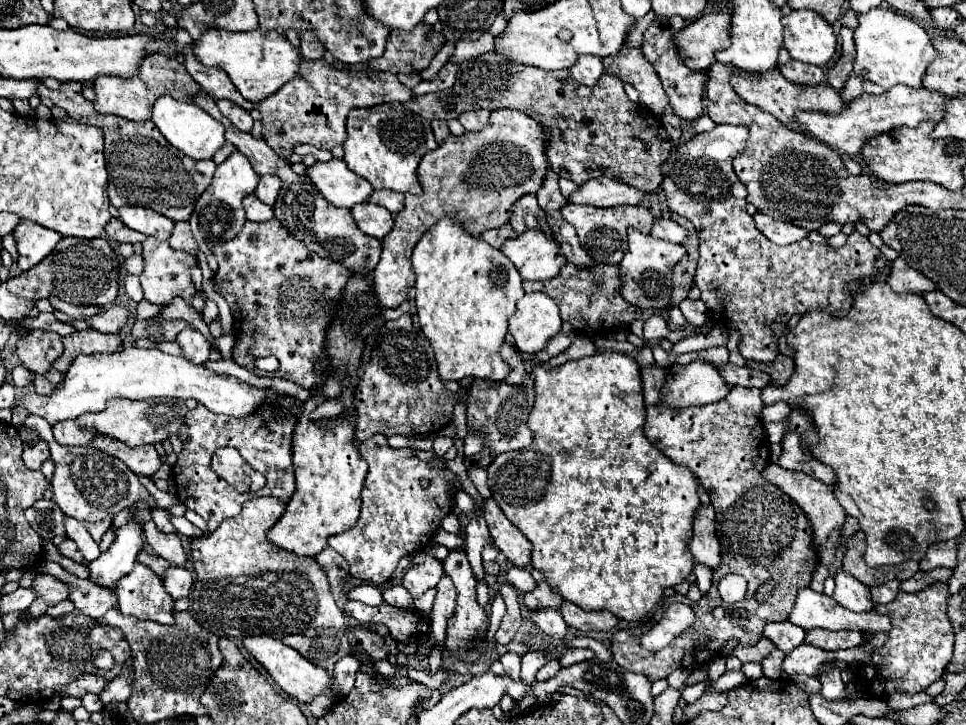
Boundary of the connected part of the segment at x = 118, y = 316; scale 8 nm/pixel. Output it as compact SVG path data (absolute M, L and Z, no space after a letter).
M109 307L107 311L99 313L99 315L93 315L93 317L87 317L85 321L95 329L95 331L101 331L101 333L117 333L125 323L127 319L131 317L131 311L127 307Z

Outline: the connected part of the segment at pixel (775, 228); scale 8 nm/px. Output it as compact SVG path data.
M755 213L753 215L757 229L773 243L777 245L789 245L795 241L801 241L803 237L807 237L809 233L803 231L801 227L795 227L791 223L783 223L783 221L775 221L773 217L767 217L763 213Z

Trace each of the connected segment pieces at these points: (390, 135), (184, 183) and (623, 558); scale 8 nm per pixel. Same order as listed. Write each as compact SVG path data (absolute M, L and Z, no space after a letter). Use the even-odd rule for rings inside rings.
M383 103L371 109L351 109L347 117L347 139L343 143L347 167L367 179L375 189L419 195L421 183L417 165L421 157L437 149L433 129L427 119L405 109L401 103Z
M67 81L61 83L57 91L47 89L43 83L37 83L39 97L49 97L57 107L65 109L67 115L79 123L95 125L103 131L105 137L105 159L107 159L107 173L109 173L109 201L117 209L123 205L139 205L149 207L173 221L187 221L193 213L193 207L201 193L209 187L215 163L203 161L195 163L195 159L187 159L181 151L175 151L159 135L159 129L153 121L131 123L127 119L119 119L115 115L99 115L93 109L93 103L83 97L83 83Z
M595 353L591 357L583 357L577 361L567 361L555 369L543 369L541 365L533 367L535 377L535 405L529 413L527 425L535 433L535 439L529 449L517 449L509 453L501 453L493 459L489 465L489 489L497 505L503 509L507 519L519 527L525 537L533 543L531 551L531 565L545 575L545 581L553 591L563 595L563 599L575 603L577 607L585 611L611 611L619 619L629 622L639 622L647 613L653 611L653 607L661 601L663 591L667 587L677 587L681 581L685 581L693 569L693 555L689 549L693 531L693 517L699 507L699 495L697 495L697 477L683 465L675 465L671 459L667 459L663 453L659 453L645 437L643 423L645 423L645 403L641 393L641 377L639 377L639 365L635 359L623 355L623 353Z

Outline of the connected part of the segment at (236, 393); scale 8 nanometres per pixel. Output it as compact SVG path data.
M129 347L129 349L119 349L115 353L95 353L95 355L79 355L71 363L69 371L63 375L63 381L53 389L49 395L37 393L33 387L25 387L19 405L27 409L29 415L39 415L50 425L61 421L61 419L75 419L83 413L96 413L107 409L107 401L113 397L129 397L129 399L151 399L151 397L173 397L173 399L195 399L197 403L203 403L209 411L213 413L223 413L231 417L247 417L251 411L255 411L263 399L275 399L279 401L281 395L277 395L271 389L257 389L247 383L241 383L235 377L229 375L217 375L209 369L203 369L201 365L193 365L191 361L183 357L173 357L167 353L161 353L159 349L139 349L139 347Z

